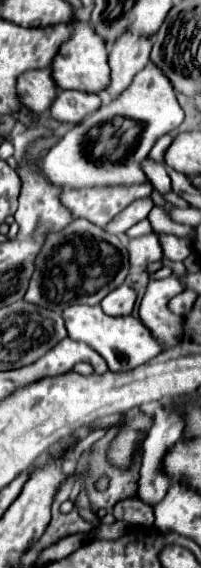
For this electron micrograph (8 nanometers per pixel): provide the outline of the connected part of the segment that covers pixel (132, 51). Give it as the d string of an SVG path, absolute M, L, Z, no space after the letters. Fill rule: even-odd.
M123 34L119 42L109 52L109 66L111 66L111 82L105 88L111 100L119 98L129 84L133 82L135 74L143 70L149 62L151 40L147 38L131 38L131 34Z

